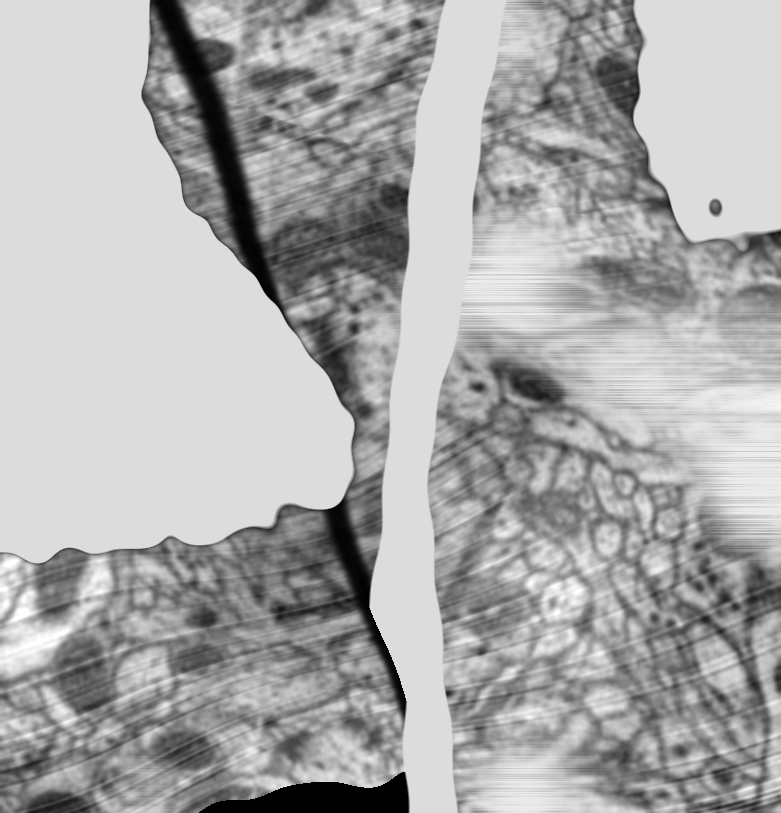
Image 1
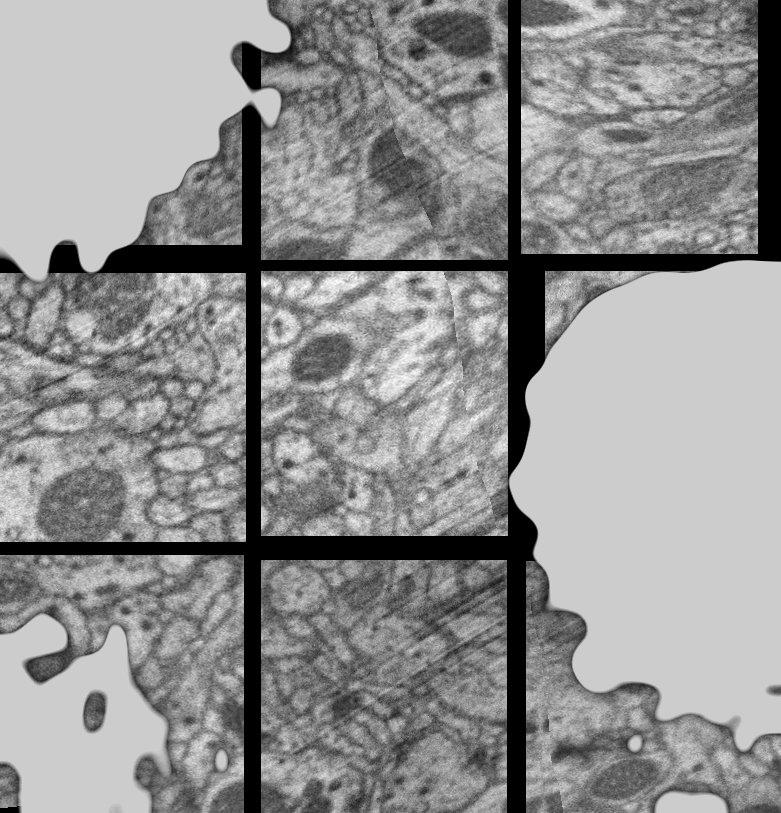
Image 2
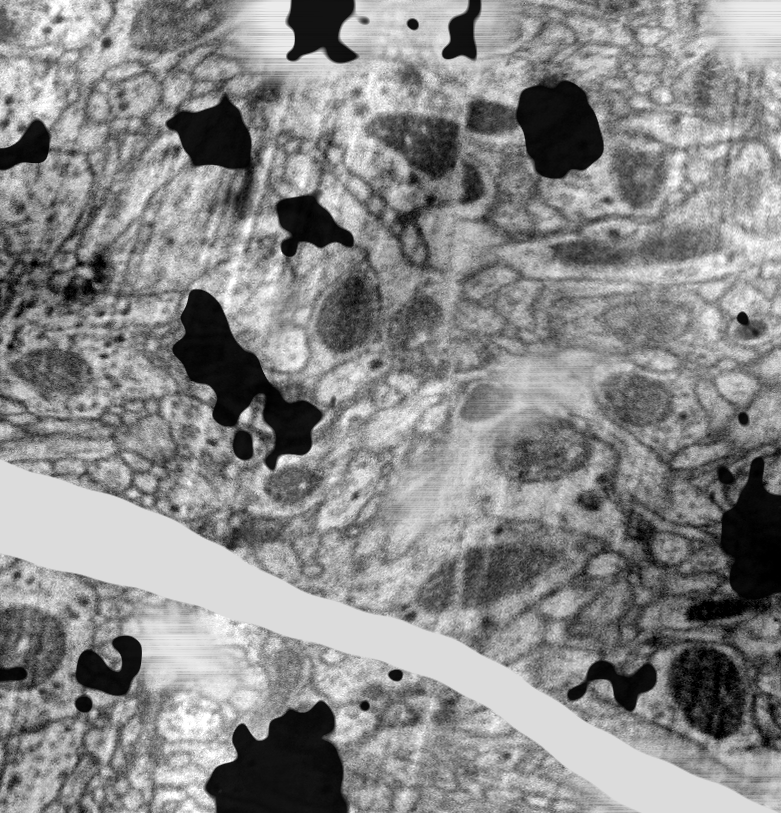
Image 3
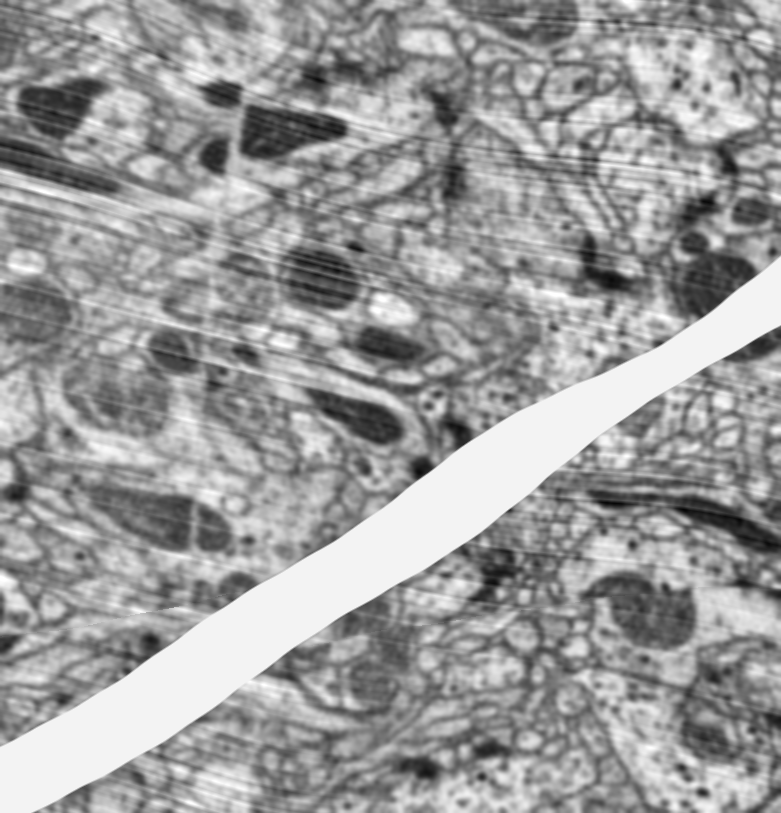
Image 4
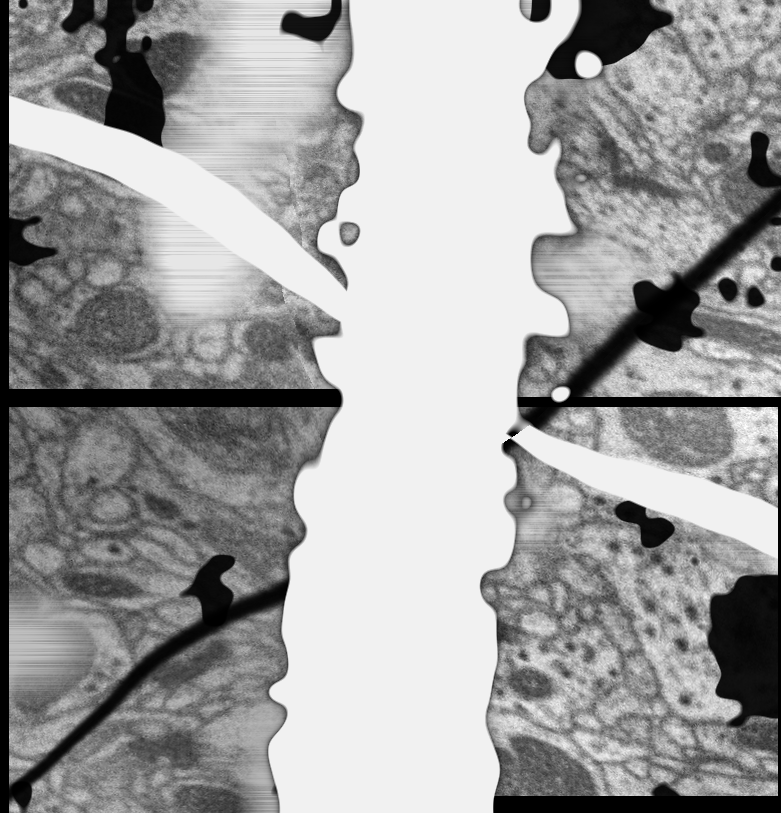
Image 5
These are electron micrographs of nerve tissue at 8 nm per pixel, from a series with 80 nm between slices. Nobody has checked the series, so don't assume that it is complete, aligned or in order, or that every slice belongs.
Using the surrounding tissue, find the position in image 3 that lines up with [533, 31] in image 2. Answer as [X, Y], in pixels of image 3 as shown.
[509, 140]

